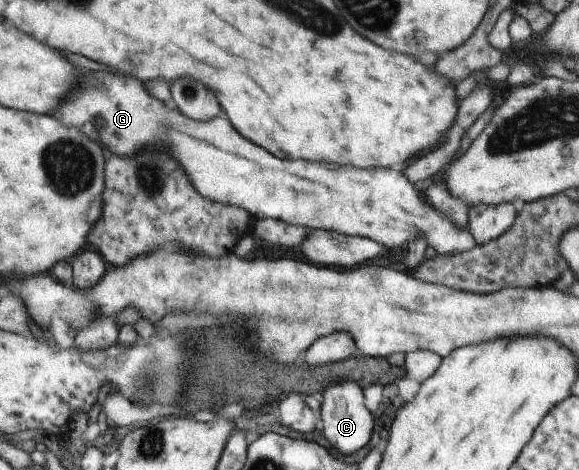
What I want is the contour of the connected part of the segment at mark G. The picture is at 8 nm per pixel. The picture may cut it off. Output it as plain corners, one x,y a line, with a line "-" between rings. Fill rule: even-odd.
95,73
91,79
83,81
83,87
77,93
73,93
65,101
65,107
61,105
53,117
65,121
67,125
79,127
91,139
101,141
105,147
111,149
113,157
133,157
135,151
147,149
147,145
165,145
171,151
171,157
175,157
175,161
183,167
183,173
187,173
191,185
202,193
207,201
239,207
252,216
273,217
295,225
307,225
313,229
361,235
377,243
383,243
389,249
401,249
421,235
425,237
427,246
433,247
441,256
452,257
477,245
468,229
457,227
450,217
437,211
432,203
427,203
421,193
422,187
413,185
399,171
387,171
381,167
357,169
343,165
319,165
309,161
281,161
265,149
251,145
251,141
243,139
227,121
227,117
215,117
207,123
183,117
183,113
171,111
161,101
147,95
141,83
133,77

